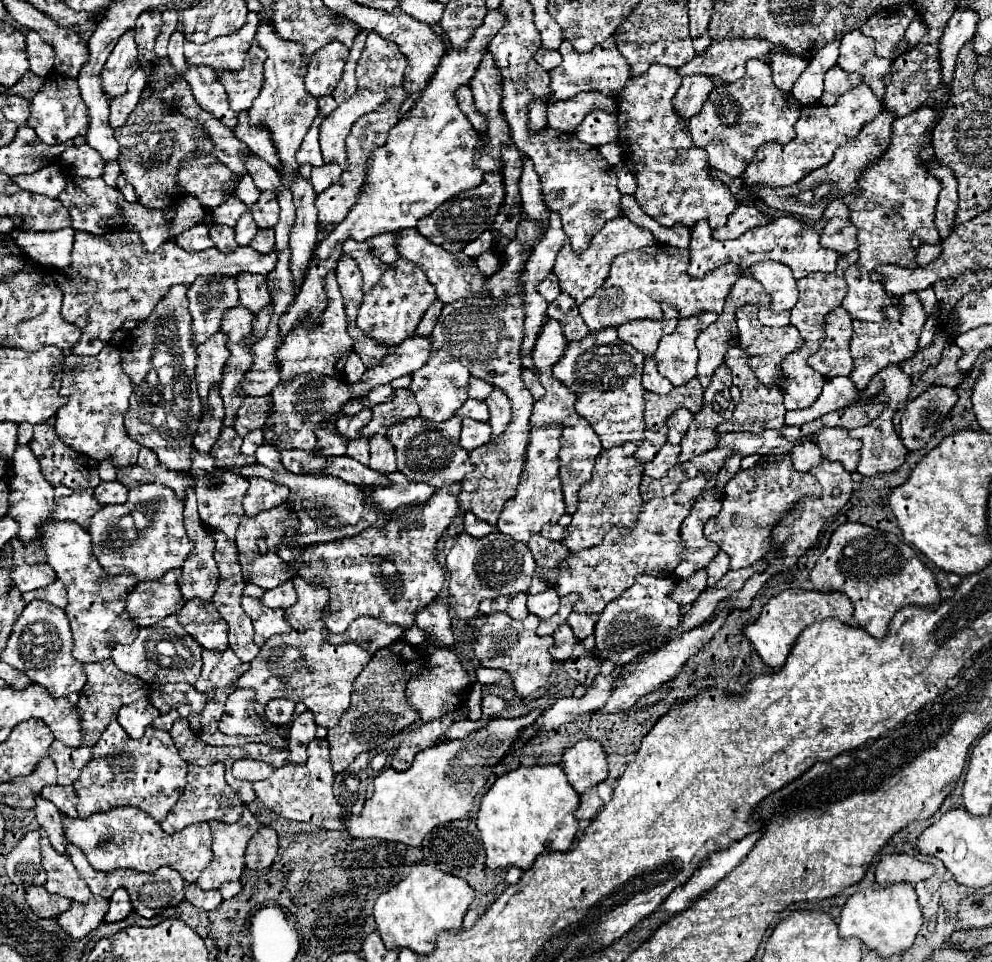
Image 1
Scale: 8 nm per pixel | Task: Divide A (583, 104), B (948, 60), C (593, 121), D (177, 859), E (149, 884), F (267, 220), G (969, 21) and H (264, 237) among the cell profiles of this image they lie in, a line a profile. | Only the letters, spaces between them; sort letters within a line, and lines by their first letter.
A
B G
C
D
E
F
H

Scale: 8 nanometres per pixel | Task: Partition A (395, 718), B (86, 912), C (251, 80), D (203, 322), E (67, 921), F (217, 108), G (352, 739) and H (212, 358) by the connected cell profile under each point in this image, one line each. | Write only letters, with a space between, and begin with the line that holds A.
A G
B E
C
D
F
H

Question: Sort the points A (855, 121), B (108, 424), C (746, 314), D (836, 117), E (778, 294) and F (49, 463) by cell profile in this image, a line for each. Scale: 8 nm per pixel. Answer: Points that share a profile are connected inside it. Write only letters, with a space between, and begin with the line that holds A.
A D
B
C
E
F

